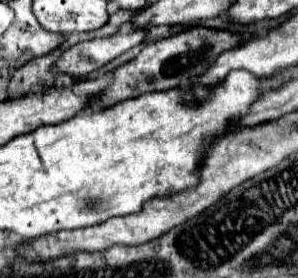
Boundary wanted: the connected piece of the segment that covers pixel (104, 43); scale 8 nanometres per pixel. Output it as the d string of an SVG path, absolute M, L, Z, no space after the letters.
M137 28L131 32L117 32L113 36L79 42L61 54L61 58L55 62L53 70L65 72L73 78L83 78L83 76L91 74L93 70L105 66L107 62L115 60L123 52L131 50L133 46L141 44L147 38L147 34L149 34L149 30Z

